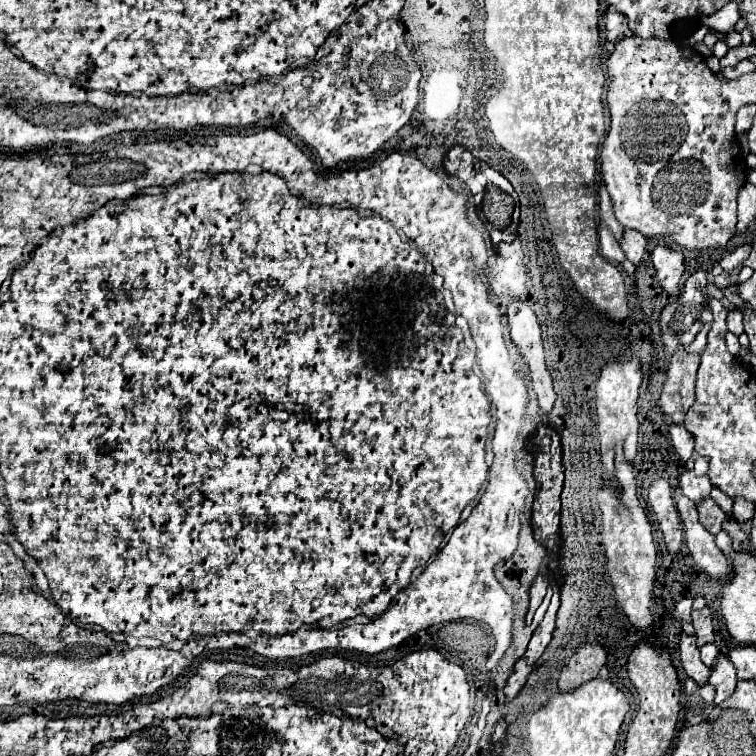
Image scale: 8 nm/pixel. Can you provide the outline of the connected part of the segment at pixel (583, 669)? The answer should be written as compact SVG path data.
M583 644L579 650L567 660L559 676L559 690L571 692L573 688L597 678L601 666L605 664L607 654L601 644Z

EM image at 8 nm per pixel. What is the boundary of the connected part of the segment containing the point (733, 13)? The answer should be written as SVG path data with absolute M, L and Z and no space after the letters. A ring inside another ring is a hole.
M731 1L715 14L701 17L701 21L712 30L728 34L734 29L739 16L737 4Z

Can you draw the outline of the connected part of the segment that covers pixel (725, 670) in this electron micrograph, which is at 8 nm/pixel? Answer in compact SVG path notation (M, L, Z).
M719 656L717 664L713 666L713 672L709 676L709 684L717 688L715 704L721 704L725 698L729 698L735 692L737 686L737 674L733 662L729 662L727 656Z

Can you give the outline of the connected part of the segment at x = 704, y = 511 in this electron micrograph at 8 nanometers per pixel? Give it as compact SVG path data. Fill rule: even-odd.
M703 498L697 506L697 512L699 512L699 522L715 536L721 530L721 524L725 520L725 512L711 498Z

